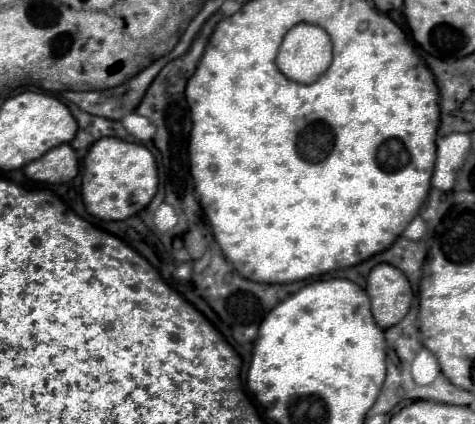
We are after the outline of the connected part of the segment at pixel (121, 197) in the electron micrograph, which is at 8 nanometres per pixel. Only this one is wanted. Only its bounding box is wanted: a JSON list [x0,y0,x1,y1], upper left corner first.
[83,138,157,220]

